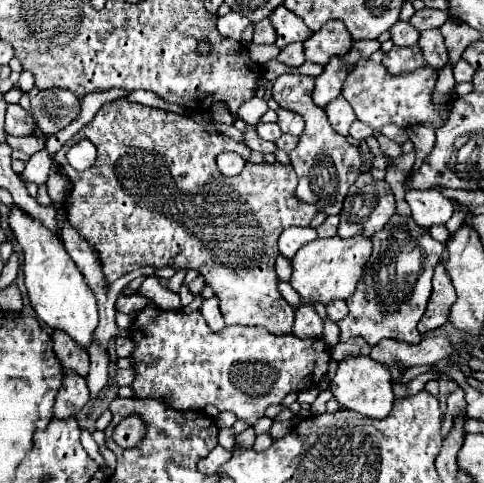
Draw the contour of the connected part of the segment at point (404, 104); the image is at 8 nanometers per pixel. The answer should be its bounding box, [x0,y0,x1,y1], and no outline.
[344,60,450,130]

